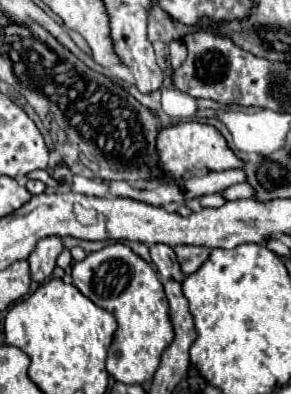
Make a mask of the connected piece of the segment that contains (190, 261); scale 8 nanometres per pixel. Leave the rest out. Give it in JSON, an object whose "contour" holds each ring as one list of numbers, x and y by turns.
{"contour":[[177,245,175,247,175,255,177,255,183,275,195,273,203,265,203,261,209,257,209,253,211,253,209,247,193,247,193,245]]}

